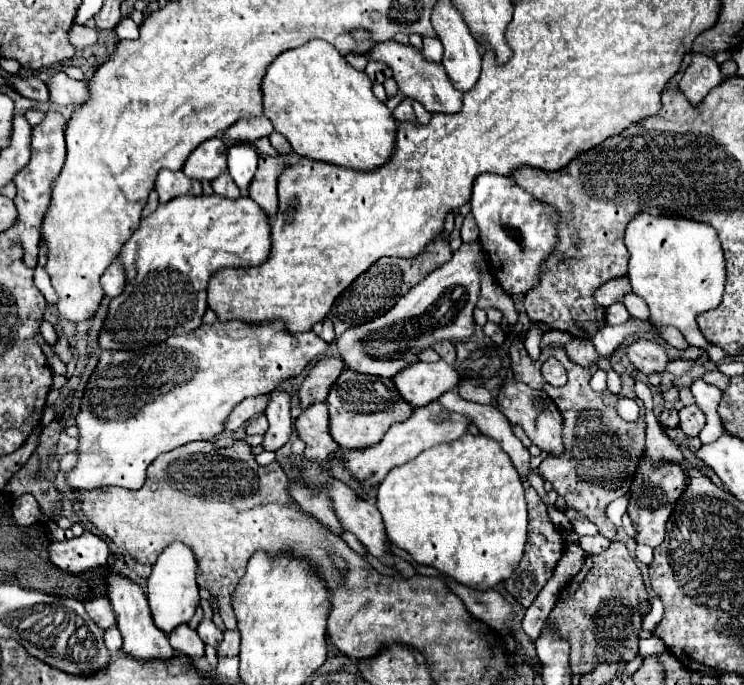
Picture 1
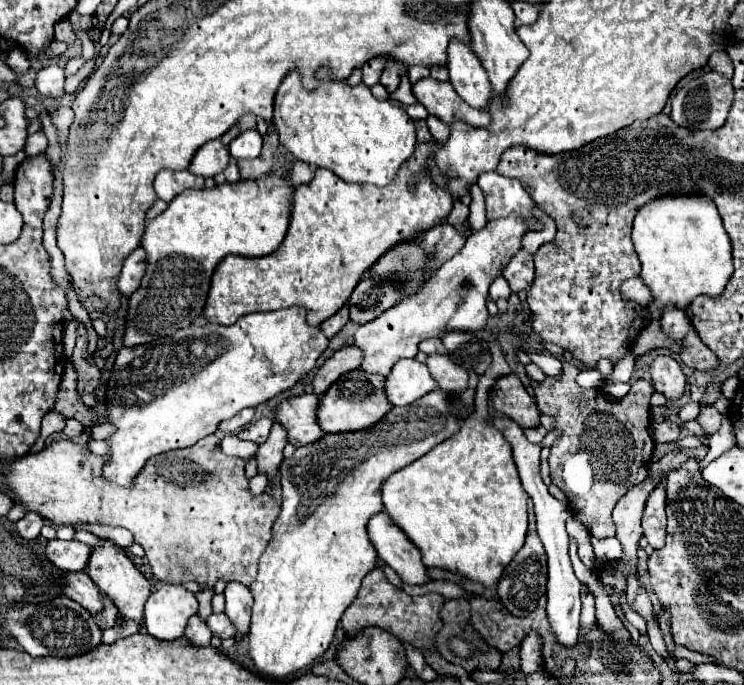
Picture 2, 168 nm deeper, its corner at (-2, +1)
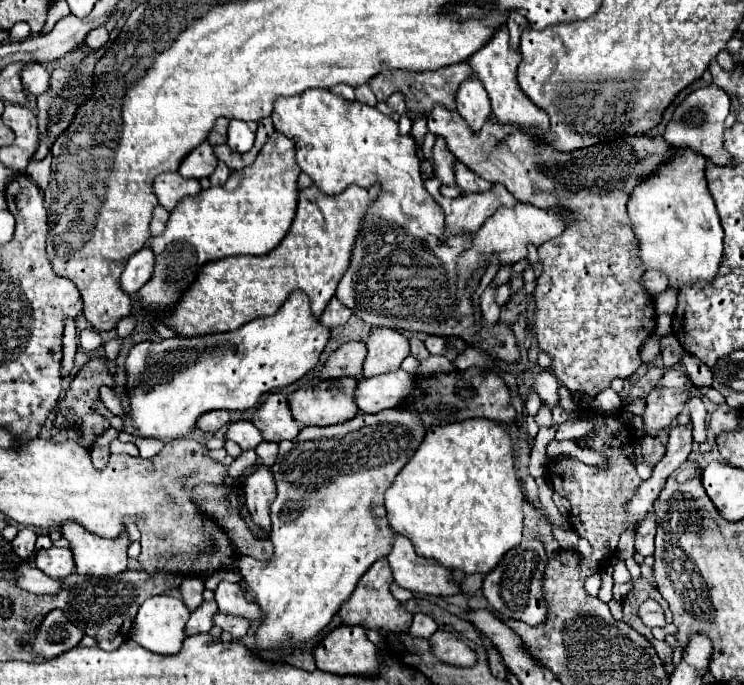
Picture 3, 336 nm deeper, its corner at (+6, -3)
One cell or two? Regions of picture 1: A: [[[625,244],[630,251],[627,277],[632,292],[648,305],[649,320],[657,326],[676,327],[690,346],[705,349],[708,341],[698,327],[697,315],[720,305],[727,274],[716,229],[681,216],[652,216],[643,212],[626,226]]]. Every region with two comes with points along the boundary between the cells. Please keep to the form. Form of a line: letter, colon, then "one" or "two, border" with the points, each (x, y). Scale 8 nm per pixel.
A: one

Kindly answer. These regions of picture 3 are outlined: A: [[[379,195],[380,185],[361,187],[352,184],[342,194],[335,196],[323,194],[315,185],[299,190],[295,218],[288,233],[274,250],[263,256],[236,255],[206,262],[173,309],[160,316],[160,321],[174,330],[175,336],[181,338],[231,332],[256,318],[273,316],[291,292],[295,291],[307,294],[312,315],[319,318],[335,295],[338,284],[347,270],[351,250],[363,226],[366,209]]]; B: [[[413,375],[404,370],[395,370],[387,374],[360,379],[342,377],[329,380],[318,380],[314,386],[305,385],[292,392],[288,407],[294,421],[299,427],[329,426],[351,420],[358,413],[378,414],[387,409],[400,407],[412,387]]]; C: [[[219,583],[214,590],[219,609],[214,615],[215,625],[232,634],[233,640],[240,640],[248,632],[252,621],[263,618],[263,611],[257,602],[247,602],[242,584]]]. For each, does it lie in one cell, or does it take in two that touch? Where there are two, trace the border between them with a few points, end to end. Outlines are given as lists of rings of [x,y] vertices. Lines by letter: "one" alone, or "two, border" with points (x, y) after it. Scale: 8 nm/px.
A: one
B: two, border (357, 379), (353, 391), (353, 401), (359, 412)
C: two, border (219, 612), (241, 615), (251, 621)

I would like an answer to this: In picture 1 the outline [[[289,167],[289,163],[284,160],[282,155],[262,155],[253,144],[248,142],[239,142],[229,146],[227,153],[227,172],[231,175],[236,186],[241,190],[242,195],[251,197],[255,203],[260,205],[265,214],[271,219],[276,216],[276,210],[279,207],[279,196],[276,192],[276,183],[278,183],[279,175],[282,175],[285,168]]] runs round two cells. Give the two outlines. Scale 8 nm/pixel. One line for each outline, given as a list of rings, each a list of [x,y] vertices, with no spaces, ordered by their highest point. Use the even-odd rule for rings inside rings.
[[[239,142],[229,146],[227,153],[227,172],[231,175],[242,195],[247,194],[249,183],[256,174],[259,152],[253,144]]]
[[[259,154],[258,166],[252,182],[249,183],[247,196],[260,205],[265,214],[271,219],[276,216],[279,207],[279,196],[276,192],[276,183],[289,163],[282,155]]]

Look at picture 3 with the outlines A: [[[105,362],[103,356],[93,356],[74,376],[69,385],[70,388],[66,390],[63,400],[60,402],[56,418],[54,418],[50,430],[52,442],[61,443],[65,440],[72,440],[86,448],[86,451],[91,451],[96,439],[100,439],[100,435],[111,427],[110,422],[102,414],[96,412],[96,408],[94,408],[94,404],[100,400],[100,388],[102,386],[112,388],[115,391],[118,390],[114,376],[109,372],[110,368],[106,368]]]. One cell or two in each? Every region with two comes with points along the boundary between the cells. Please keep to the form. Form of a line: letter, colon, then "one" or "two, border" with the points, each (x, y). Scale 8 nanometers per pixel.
A: one

